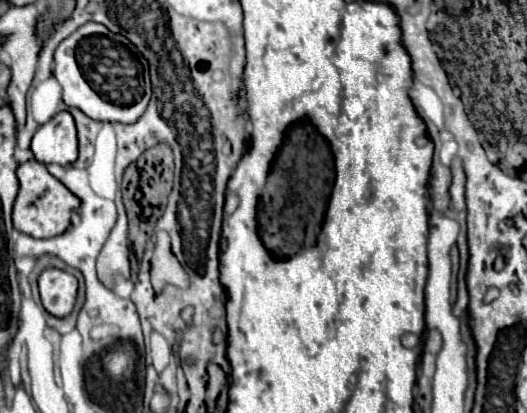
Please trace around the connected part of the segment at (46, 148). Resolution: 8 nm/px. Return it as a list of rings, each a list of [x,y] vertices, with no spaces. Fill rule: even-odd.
[[[61,111],[57,113],[49,123],[41,125],[31,141],[31,151],[35,155],[37,161],[41,163],[57,163],[57,165],[71,165],[77,159],[77,129],[75,129],[75,121],[71,117],[69,111]]]

